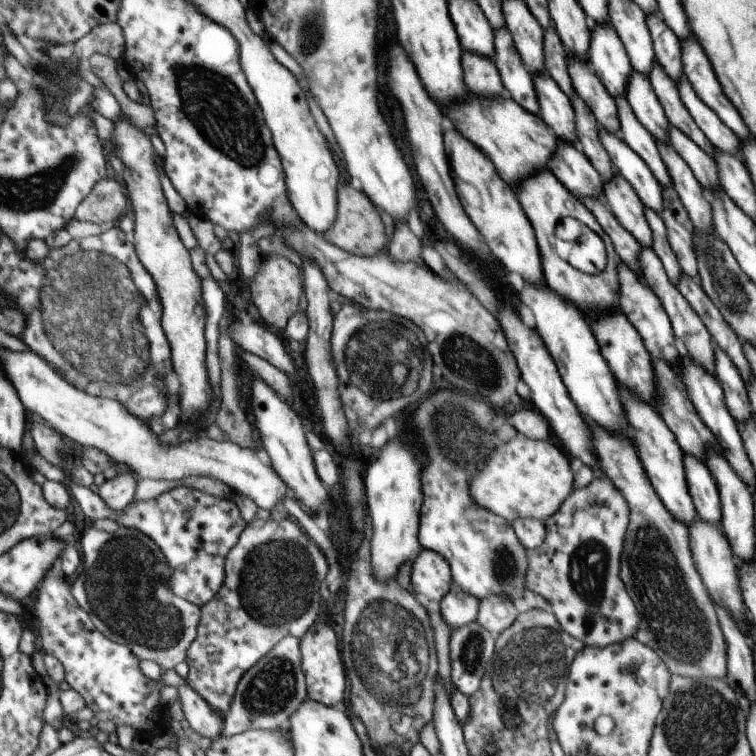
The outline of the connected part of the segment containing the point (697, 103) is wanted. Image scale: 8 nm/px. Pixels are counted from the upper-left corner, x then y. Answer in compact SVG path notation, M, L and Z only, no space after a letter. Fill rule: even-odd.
M683 74L676 82L679 98L687 112L691 115L693 122L703 132L705 138L709 139L713 148L738 156L740 142L728 126L725 126L719 117L711 110L693 90L692 84Z

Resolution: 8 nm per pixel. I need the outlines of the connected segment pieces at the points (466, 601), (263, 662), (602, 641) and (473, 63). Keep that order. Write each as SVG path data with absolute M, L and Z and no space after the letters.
M456 586L456 590L443 596L437 605L444 623L454 629L476 620L479 600Z
M287 635L259 660L259 666L255 666L255 670L251 670L251 674L247 674L247 678L243 678L243 682L238 682L239 694L233 694L233 702L229 710L221 714L223 718L220 735L230 737L251 729L266 731L281 728L281 724L288 722L288 719L299 710L299 706L305 701L305 696L308 696L305 694L306 682L303 682L303 673L301 650L297 650L297 640L295 637Z
M606 476L593 477L592 481L589 482L587 486L575 490L569 498L566 498L557 513L542 522L544 526L543 542L541 542L536 549L532 549L531 554L527 555L526 587L531 594L539 594L539 596L542 596L548 602L548 607L551 608L550 612L554 614L559 626L562 626L562 629L566 631L568 635L571 635L571 638L579 639L584 646L601 648L611 643L620 643L632 637L633 633L636 631L639 615L638 612L635 612L635 605L629 596L627 596L625 585L621 582L618 573L620 569L619 557L621 549L623 548L622 544L627 523L629 523L629 513L627 501L623 498L622 492L614 485L612 480L608 479Z
M463 52L463 80L467 78L467 86L471 86L473 94L481 98L489 98L497 94L505 95L501 75L495 62L485 55Z

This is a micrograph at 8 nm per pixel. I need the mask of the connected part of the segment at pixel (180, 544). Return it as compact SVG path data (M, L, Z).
M23 448L20 454L46 480L68 486L83 514L92 521L113 519L130 529L143 531L149 538L154 539L169 565L170 580L166 584L175 596L200 607L218 594L225 582L227 554L237 544L247 524L232 500L208 495L190 487L175 486L154 499L131 503L125 510L116 511L102 499L99 492L95 493L66 478L61 468L48 462L39 452L27 452Z

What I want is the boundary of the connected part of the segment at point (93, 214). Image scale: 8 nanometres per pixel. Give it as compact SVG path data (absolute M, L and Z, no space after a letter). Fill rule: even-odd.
M111 175L99 181L89 197L79 206L77 220L84 223L112 226L125 214L130 214L131 206L121 194L121 184Z

